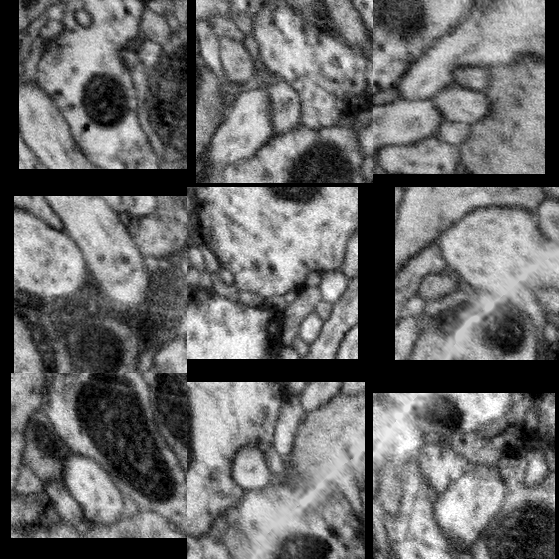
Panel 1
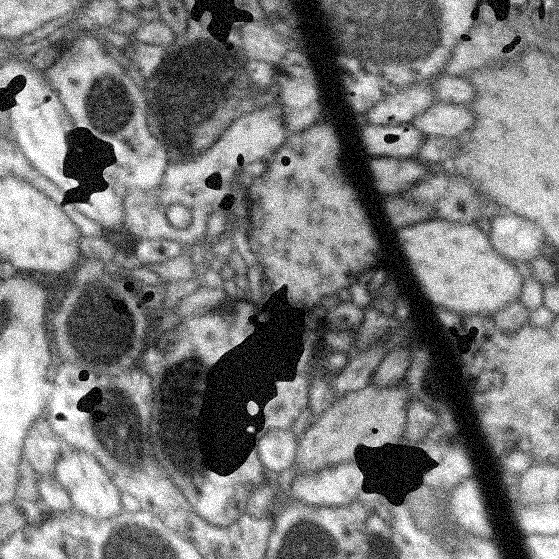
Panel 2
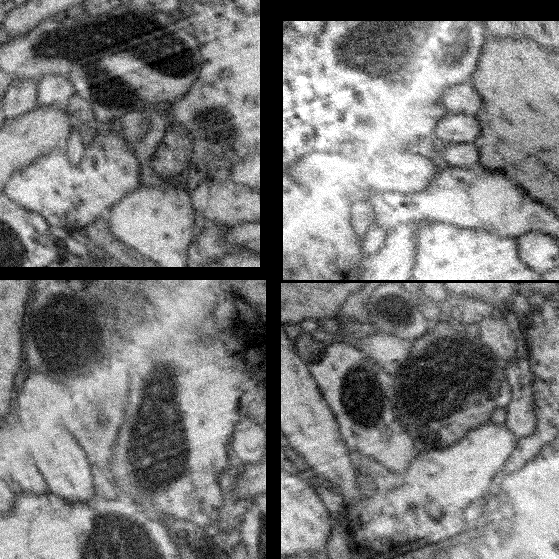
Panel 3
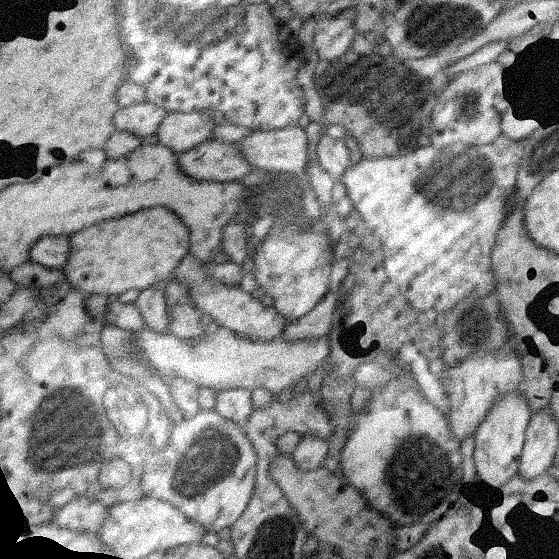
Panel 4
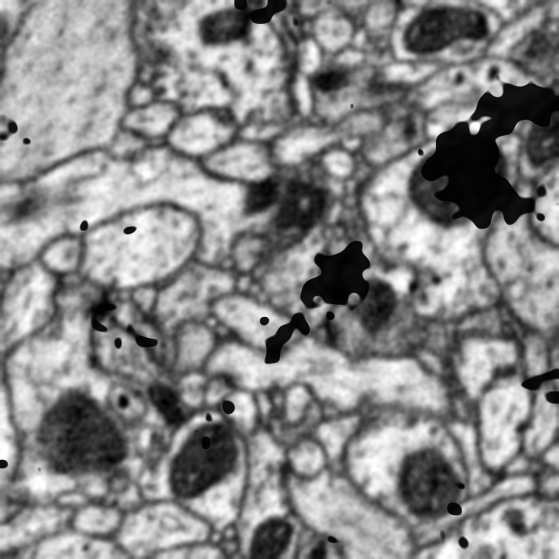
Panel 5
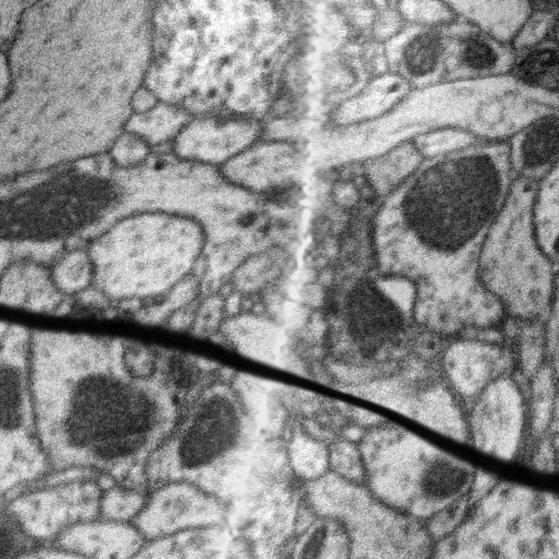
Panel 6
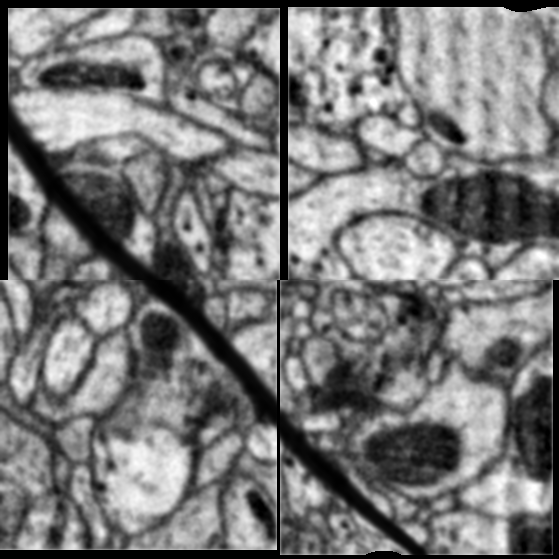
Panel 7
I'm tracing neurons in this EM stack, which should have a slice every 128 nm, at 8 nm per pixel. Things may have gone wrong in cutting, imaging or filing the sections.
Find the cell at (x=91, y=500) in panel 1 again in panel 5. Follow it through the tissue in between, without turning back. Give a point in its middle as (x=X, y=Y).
(x=503, y=409)

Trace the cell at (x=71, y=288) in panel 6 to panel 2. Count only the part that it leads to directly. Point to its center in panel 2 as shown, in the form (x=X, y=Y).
(x=515, y=238)

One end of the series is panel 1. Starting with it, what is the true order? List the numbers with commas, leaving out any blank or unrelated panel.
1, 2, 3, 4, 5, 6, 7

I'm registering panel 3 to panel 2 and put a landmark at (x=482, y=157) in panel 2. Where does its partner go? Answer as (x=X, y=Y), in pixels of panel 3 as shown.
(x=513, y=164)

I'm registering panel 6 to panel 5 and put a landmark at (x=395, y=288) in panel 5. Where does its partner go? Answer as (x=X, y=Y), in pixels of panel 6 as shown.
(x=391, y=305)

